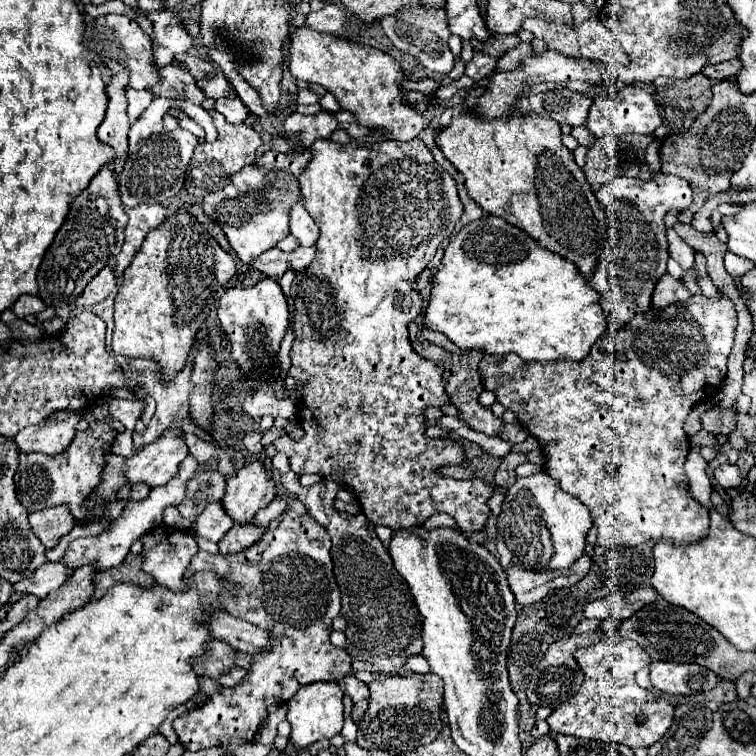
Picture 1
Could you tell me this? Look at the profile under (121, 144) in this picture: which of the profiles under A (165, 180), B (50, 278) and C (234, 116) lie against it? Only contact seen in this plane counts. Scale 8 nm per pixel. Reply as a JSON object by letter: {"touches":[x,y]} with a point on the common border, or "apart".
{"A":{"touches":[127,150]},"B":{"touches":[113,172]},"C":"apart"}

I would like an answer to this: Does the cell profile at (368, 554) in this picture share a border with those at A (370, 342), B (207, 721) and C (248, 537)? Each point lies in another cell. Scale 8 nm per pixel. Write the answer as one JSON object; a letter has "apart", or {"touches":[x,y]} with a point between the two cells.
{"A":{"touches":[288,462]},"B":{"touches":[329,549]},"C":"apart"}

